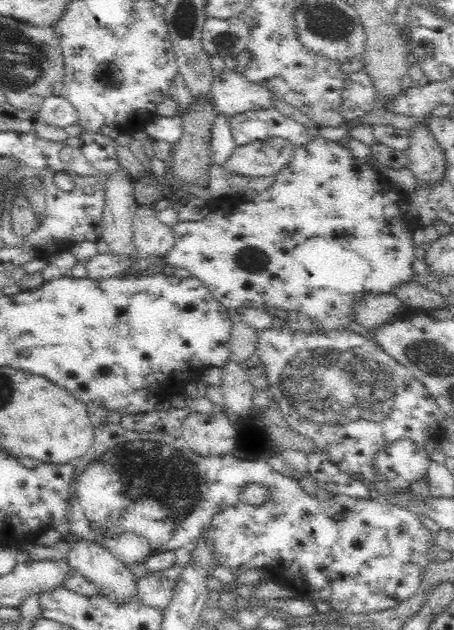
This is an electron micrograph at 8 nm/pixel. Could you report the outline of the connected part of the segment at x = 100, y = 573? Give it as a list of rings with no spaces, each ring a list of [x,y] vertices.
[[[78,541],[73,543],[71,546],[66,546],[70,548],[70,554],[68,554],[67,561],[71,567],[72,572],[78,573],[80,576],[83,576],[88,582],[91,582],[97,588],[97,596],[102,598],[107,598],[115,602],[117,606],[120,604],[128,604],[134,596],[137,596],[137,579],[139,572],[133,571],[133,569],[127,567],[125,564],[122,564],[108,549],[88,541]]]

